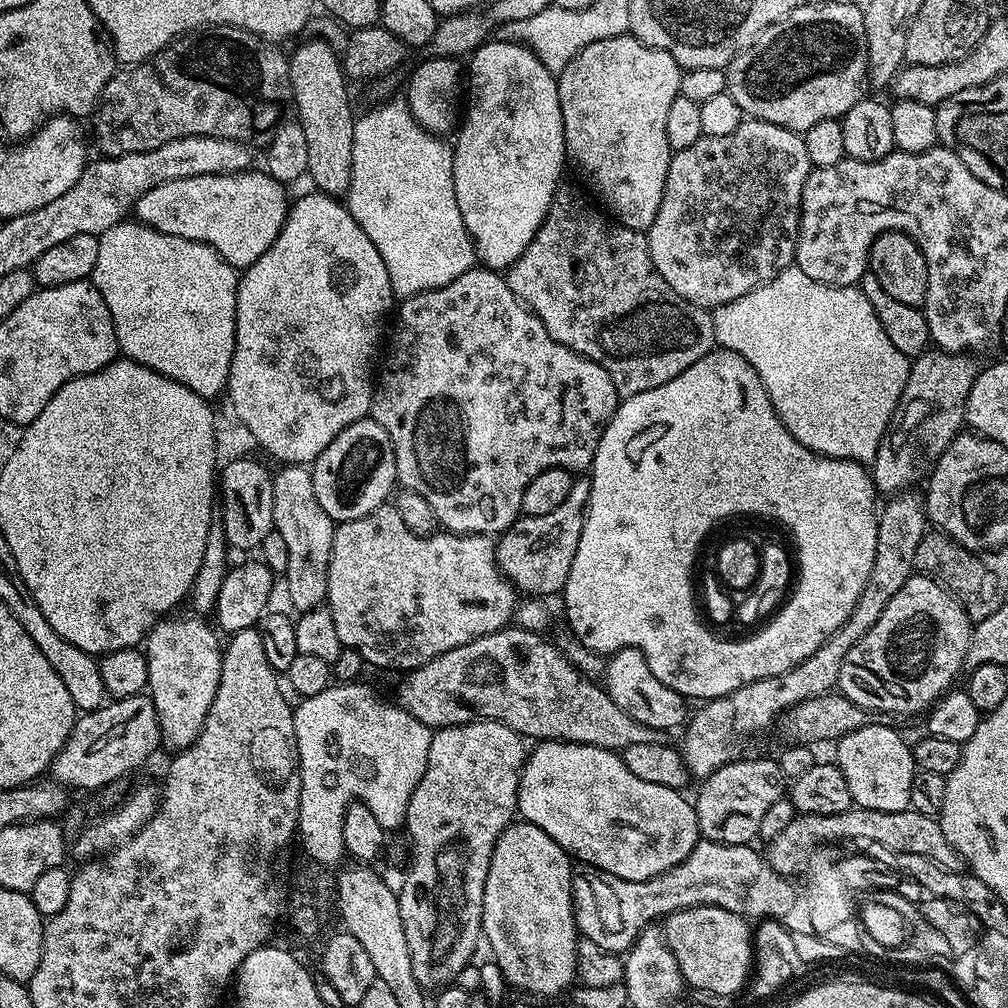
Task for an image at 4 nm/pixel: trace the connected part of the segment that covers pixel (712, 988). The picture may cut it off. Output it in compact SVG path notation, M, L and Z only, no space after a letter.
M694 906L693 908L683 908L677 912L672 912L669 916L663 917L662 931L666 942L670 946L670 950L674 954L674 958L678 958L678 966L684 975L684 983L689 989L697 988L700 992L713 992L716 996L732 996L735 992L743 993L750 979L750 973L754 968L754 949L752 946L753 929L750 927L749 921L744 917L734 914L730 910L722 910L718 906Z

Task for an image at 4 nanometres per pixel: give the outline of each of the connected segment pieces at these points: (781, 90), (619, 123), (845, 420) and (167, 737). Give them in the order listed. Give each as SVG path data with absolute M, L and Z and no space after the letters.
M801 3L793 12L786 14L782 22L774 22L766 30L756 36L756 41L749 48L744 48L728 63L726 75L728 77L727 91L738 102L745 117L762 122L770 122L774 126L782 126L791 132L804 133L814 126L814 122L823 120L840 120L865 95L866 77L868 74L868 51L866 50L866 26L864 25L864 10L856 4L804 4Z
M631 34L606 38L605 40L594 42L590 46L586 46L586 50L579 52L570 62L570 66L566 66L566 70L562 70L558 74L556 85L558 86L558 102L562 110L564 146L567 155L570 157L571 163L573 160L588 175L589 182L596 187L596 192L600 195L601 201L599 200L599 203L607 209L611 219L615 223L626 226L635 232L647 233L648 228L654 222L654 214L658 214L658 206L662 206L662 194L666 186L666 174L670 170L673 153L670 142L666 138L666 117L670 110L670 105L674 103L674 98L680 95L681 75L682 69L679 62L674 58L670 58L670 54L666 54L666 50L658 50L657 48L646 46Z
M793 266L782 270L773 280L761 284L750 294L711 309L710 315L716 344L742 354L742 358L746 358L746 362L750 362L750 366L754 366L758 378L762 378L762 382L766 386L766 394L770 398L778 418L786 426L786 430L790 430L790 434L794 438L798 438L798 442L802 442L802 446L814 450L820 456L833 456L839 460L871 462L876 459L878 446L882 442L892 412L896 409L902 390L906 386L910 360L909 357L902 354L902 350L897 350L894 342L890 342L886 330L882 330L882 322L878 322L878 314L874 314L874 306L870 306L866 294L860 287L836 288L832 284L819 284L814 278L802 274L800 268Z
M173 615L159 620L148 633L142 648L148 663L146 692L158 714L161 741L169 744L172 750L188 748L198 738L214 702L214 694L218 694L222 674L222 640L219 640L217 629L204 621L207 619L191 615Z

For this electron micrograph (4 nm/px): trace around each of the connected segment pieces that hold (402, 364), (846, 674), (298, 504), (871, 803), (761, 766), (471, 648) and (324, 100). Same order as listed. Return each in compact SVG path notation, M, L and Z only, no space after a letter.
M477 266L466 270L466 274L458 274L458 278L454 278L454 282L450 282L441 288L435 288L429 292L422 294L414 294L407 297L403 301L404 304L395 309L394 320L396 316L396 325L391 325L390 336L392 332L392 341L388 344L388 357L384 360L384 369L379 369L378 379L374 384L374 391L372 394L372 406L370 409L371 419L378 422L378 426L382 426L382 430L386 430L386 434L390 434L390 442L394 446L394 458L396 459L396 478L401 489L409 492L417 492L422 494L422 498L426 498L426 502L430 502L430 506L434 506L434 514L441 529L449 532L456 532L459 536L486 536L489 534L499 534L505 532L515 522L520 519L522 513L520 507L522 506L522 494L526 494L526 486L530 486L530 482L534 482L534 478L538 478L538 474L542 474L551 468L564 468L567 472L573 474L580 474L583 470L591 469L592 459L598 450L598 442L602 438L602 434L606 430L606 426L612 421L612 416L616 412L616 406L621 401L621 396L616 392L614 386L614 378L610 378L610 374L602 366L598 366L598 362L594 362L590 358L586 358L582 354L578 354L574 350L570 350L566 346L562 346L562 342L558 342L550 334L550 330L546 330L546 326L542 326L542 322L535 316L527 306L520 300L520 297L514 295L510 290L507 279L499 271L483 266Z
M914 574L906 586L890 598L886 610L882 610L882 618L878 618L878 622L874 622L874 626L870 626L865 636L852 647L850 654L846 654L838 681L839 691L850 702L872 714L897 712L900 716L908 716L911 712L923 713L931 709L953 687L952 679L964 668L973 623L963 606L940 581Z
M284 464L283 467L281 467L281 472L279 473L278 471L273 475L272 478L272 485L274 486L274 522L272 523L272 527L277 532L278 534L282 534L282 539L286 541L286 547L290 549L290 562L286 566L286 570L282 573L283 579L288 579L288 600L290 603L293 604L294 607L297 608L297 613L303 614L305 612L309 612L310 609L312 608L319 608L321 605L325 603L328 599L328 575L330 574L330 554L334 550L334 534L336 533L336 524L334 521L330 518L330 514L326 514L326 510L322 510L322 506L318 506L318 498L314 495L314 482L312 481L312 473L309 471L307 467L303 464Z
M869 722L853 732L847 732L835 741L834 762L850 786L852 803L866 810L897 812L910 807L910 786L918 771L909 741L904 741L892 728Z
M731 760L726 766L703 777L700 793L694 796L696 821L705 840L723 844L752 844L760 835L762 818L786 792L786 777L772 760Z
M512 624L465 646L454 647L407 673L398 690L396 702L412 717L434 730L468 724L475 719L489 719L510 726L530 740L572 741L619 752L639 743L666 745L670 742L669 733L665 729L645 726L619 709L597 681L592 682L591 677L584 675L562 650L560 652L546 639L541 633Z
M327 39L308 40L297 46L288 56L288 86L291 103L296 103L295 119L300 121L302 131L306 133L306 143L310 149L308 176L315 187L327 196L344 198L348 195L348 187L352 181L354 166L354 126L356 120L352 116L352 104L348 101L348 88L341 57L331 48Z

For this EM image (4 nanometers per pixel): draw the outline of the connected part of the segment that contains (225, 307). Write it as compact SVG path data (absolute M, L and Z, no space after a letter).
M121 222L110 230L100 233L98 242L98 266L94 266L91 281L102 294L106 306L112 315L112 321L116 327L116 347L127 359L138 362L174 382L182 382L194 394L205 398L213 398L219 392L223 393L228 386L228 375L232 366L232 359L236 350L236 286L238 283L237 269L230 267L219 254L208 244L199 244L186 238L167 236L153 228L147 228L145 224L132 222L127 228L127 223Z

